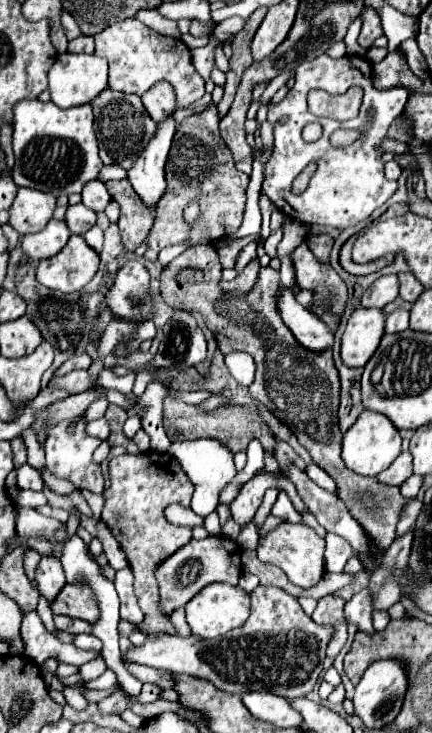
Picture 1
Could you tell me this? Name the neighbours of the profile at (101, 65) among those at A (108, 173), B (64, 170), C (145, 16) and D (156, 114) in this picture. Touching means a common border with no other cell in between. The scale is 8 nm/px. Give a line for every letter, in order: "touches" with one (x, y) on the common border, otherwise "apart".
A: apart
B: touches (68, 107)
C: apart
D: apart

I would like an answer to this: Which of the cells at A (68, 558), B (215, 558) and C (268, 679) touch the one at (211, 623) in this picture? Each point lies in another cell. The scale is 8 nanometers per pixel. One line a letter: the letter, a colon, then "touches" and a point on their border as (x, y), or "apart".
A: apart
B: touches (206, 586)
C: touches (229, 630)

